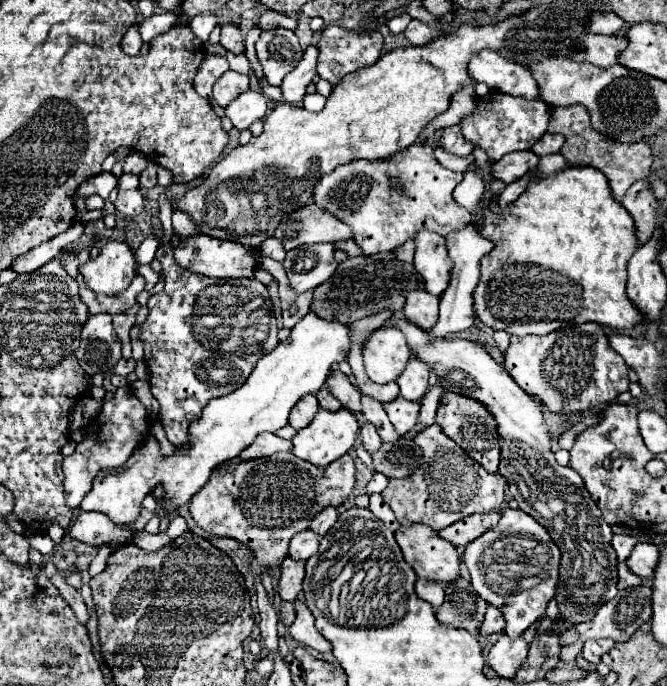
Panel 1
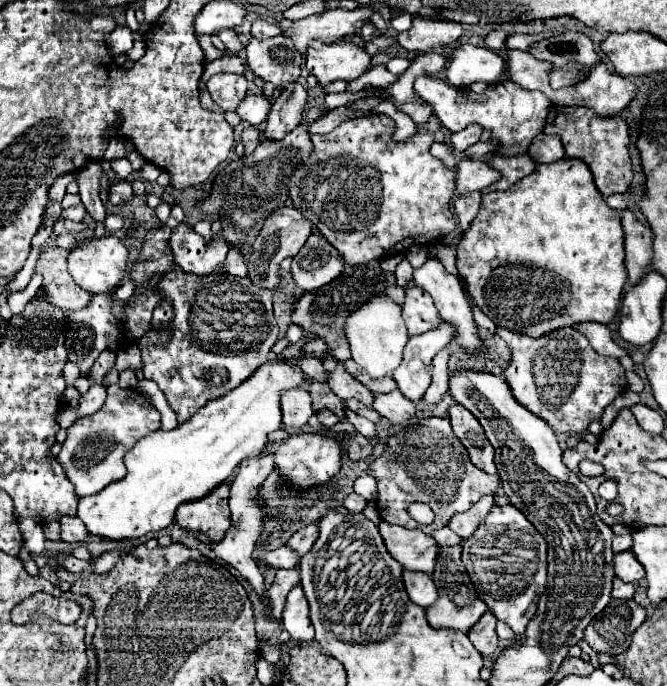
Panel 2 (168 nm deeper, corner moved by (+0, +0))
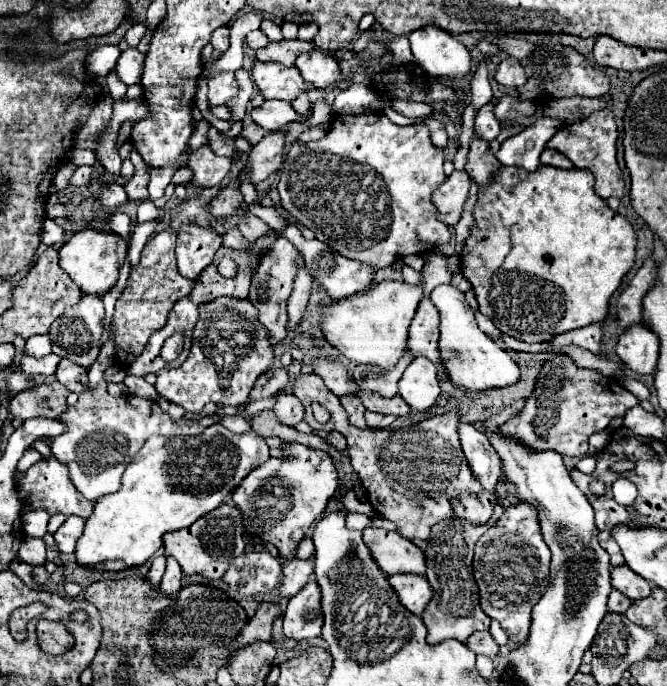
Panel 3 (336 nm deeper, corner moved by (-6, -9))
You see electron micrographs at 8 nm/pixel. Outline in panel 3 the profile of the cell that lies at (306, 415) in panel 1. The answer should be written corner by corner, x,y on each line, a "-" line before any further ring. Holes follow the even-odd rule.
282,392
278,396
278,400
274,404
274,412
276,412
278,420
286,426
296,426
306,416
306,410
304,410
302,402
292,392

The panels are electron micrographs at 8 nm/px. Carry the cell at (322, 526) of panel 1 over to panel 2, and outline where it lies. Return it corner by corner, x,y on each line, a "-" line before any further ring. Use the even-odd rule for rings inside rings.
310,523
310,525
300,527
300,529
288,539
286,545
288,545
292,551
296,551
298,557
304,557
304,555
312,549
312,545
314,545
316,539
318,539
318,525
316,525
316,523

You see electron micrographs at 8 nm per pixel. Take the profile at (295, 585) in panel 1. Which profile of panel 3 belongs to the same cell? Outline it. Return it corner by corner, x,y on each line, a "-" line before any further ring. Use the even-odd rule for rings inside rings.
262,602
262,604
258,604
258,610
256,610
254,618
250,618
248,624
242,628
242,632
238,634
238,638
232,644
232,648
236,650
236,648
246,646
246,644
256,642
256,640
270,642
272,640
272,622
278,616
282,616
280,604
276,604
276,602

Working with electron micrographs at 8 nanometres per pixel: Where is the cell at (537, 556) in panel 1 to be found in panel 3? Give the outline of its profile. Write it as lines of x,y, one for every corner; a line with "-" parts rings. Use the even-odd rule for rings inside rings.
518,502
504,510
504,514
488,528
476,542
472,572
480,590
480,606
498,620
512,642
526,642
530,630
530,610
548,588
548,546
542,540
536,510

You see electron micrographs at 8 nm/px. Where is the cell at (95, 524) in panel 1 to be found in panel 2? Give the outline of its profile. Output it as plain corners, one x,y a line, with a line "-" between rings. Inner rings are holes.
64,515
60,519
60,531
62,531
62,541
70,545
82,545
84,539
90,537
90,533
86,533
86,525
78,517
70,515

